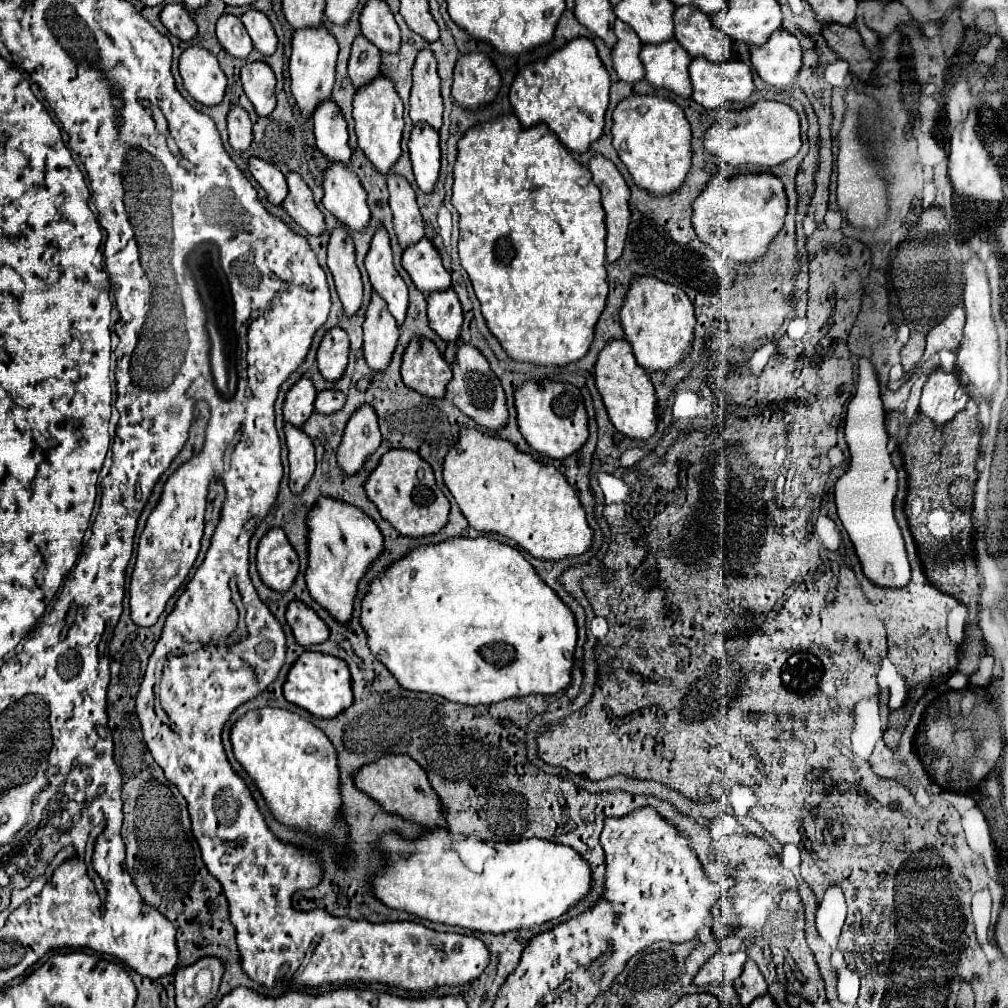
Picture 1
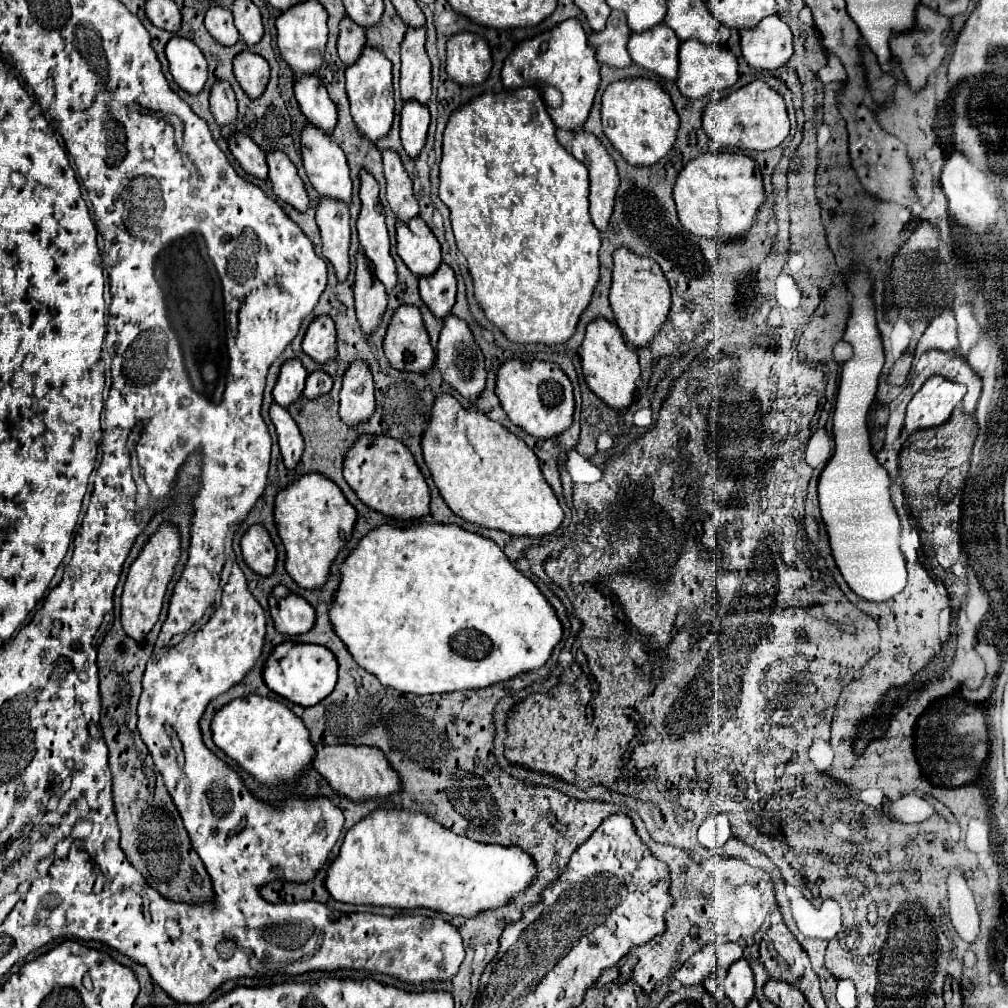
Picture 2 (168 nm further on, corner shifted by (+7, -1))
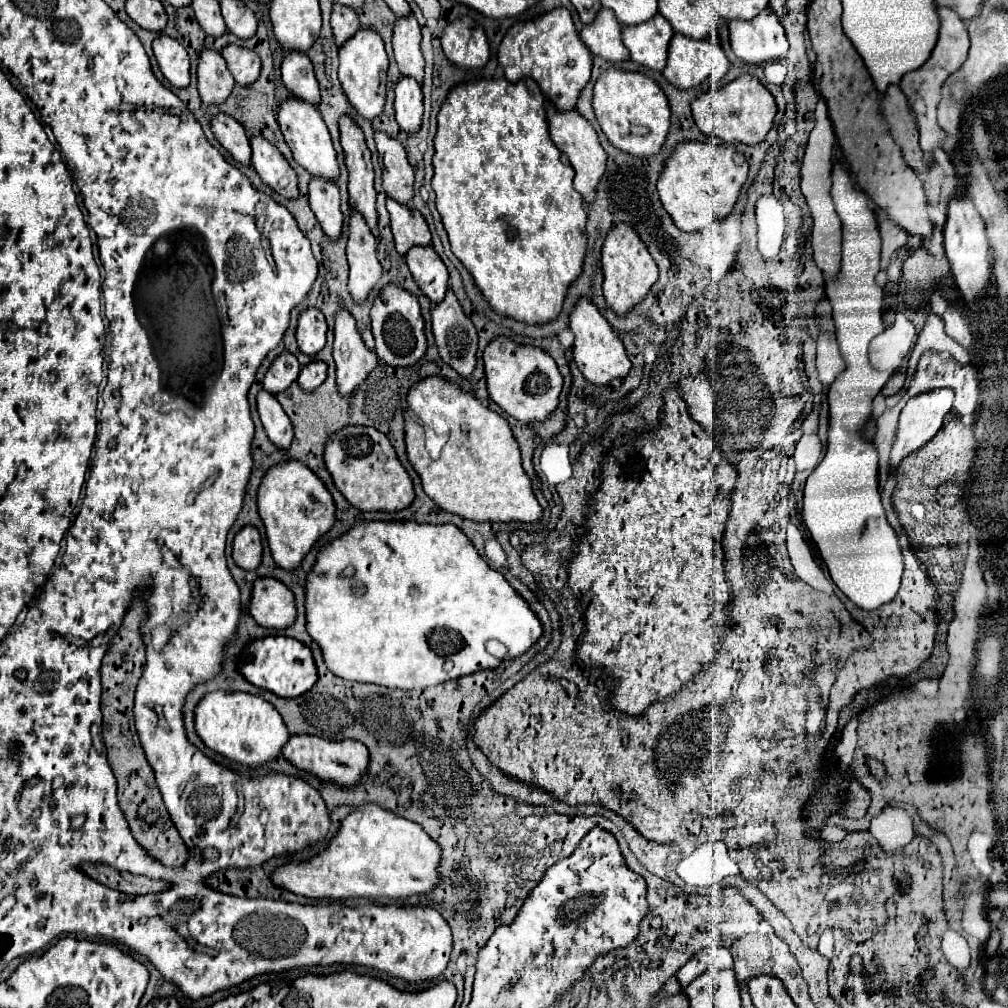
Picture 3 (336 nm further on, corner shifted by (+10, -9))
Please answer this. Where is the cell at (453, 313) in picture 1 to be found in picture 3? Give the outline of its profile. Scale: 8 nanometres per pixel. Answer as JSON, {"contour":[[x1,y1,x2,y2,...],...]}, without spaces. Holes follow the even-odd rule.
{"contour":[[433,246,411,248,405,254,405,260,407,260,407,266,409,266,415,282,423,290,423,294,429,296,429,300,433,304,441,302,445,298,445,292,447,292,449,274,447,274,445,264,441,262,437,252,433,250]]}

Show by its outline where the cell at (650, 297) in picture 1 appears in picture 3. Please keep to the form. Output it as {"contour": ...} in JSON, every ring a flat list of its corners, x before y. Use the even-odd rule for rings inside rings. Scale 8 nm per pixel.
{"contour":[[625,222,609,230,601,248,601,264,603,264,603,294,609,308,617,314,631,312,631,308,637,306,647,296,649,288,659,278,657,264,651,258,649,250,645,248,645,242,637,234,637,230]]}

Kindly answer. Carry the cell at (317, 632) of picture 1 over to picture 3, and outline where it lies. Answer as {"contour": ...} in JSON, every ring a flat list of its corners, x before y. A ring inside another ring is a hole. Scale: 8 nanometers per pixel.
{"contour":[[257,578,251,590,249,614,265,628,287,628,295,622,293,592,279,580]]}

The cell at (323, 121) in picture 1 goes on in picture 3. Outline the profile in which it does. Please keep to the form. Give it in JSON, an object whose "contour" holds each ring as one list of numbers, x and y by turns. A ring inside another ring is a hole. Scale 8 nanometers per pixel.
{"contour":[[287,52,283,56,281,76,283,84,289,92,293,92,293,96,301,96,301,100,307,100,315,106,319,104,319,88,313,74,313,64,307,54]]}

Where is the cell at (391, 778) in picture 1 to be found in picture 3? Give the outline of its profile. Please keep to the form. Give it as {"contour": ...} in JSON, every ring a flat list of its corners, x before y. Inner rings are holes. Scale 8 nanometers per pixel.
{"contour":[[291,734,289,742,281,750,281,754,299,770,307,770,315,774,321,780,331,780,339,786,353,786,361,780,361,776,367,772,369,764,369,752,365,744,359,740,325,740,319,736,309,736,309,734]]}

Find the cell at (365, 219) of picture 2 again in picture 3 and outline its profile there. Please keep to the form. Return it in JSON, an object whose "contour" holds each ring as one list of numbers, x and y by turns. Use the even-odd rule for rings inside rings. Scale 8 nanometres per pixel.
{"contour":[[341,116,341,148,343,148,343,156,345,156,345,166,349,170,349,202,355,210,359,210,369,228,373,230,373,234,379,238,377,232,377,210,375,210,375,188,373,188,373,166,371,166,371,152,365,144,363,132,361,128,357,128,357,124,353,124,353,120,349,116]]}

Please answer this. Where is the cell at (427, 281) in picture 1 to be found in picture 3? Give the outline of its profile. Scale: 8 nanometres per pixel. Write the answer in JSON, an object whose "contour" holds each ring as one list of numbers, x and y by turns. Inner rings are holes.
{"contour":[[387,198,387,210,391,214,391,230,395,236,395,246,399,254,407,254,411,246,429,246,431,232,419,210,399,204]]}

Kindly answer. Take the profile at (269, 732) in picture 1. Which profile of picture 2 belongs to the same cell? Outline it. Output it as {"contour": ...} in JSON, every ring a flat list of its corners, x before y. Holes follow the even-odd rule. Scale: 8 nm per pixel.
{"contour":[[256,694,232,700,216,712,212,720,212,734,216,746,264,786,290,784,296,778,302,778,316,756,316,748,308,736,308,728,304,728,304,722,284,704]]}

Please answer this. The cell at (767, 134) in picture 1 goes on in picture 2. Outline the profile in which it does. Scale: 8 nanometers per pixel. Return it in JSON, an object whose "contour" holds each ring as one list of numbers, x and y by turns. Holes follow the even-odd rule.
{"contour":[[754,80,730,96,710,104,704,112,702,126,708,138,712,138,720,148,730,148,742,154,774,150,788,138,790,132,790,120,782,96,762,80]]}

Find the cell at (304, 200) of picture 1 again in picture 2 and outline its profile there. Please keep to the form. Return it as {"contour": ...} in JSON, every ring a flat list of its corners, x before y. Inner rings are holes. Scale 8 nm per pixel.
{"contour":[[270,152,268,154,268,178,272,182,274,194,296,208,298,212,306,212,310,208,310,200,304,188,302,178,298,176,296,166,290,162,290,158,282,152]]}

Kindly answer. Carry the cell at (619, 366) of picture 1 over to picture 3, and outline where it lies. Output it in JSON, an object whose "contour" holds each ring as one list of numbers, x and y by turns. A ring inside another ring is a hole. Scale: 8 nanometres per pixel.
{"contour":[[583,300,575,304,575,308,569,314,569,328,575,336,573,342,573,356,575,362,579,366,579,370,583,372,583,376,599,386,607,386,611,384,611,380,623,380,629,370,631,370,631,362,625,354,623,342,617,338,617,334,613,332,611,324,605,320,605,316,597,310,597,306,591,300]]}

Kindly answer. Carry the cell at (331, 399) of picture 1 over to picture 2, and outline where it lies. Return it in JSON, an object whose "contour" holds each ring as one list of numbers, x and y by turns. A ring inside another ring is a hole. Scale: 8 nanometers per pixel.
{"contour":[[314,372,308,376,306,380,306,388,304,388,304,396,308,400,316,400,324,394,328,394,332,390,332,378,326,372]]}

